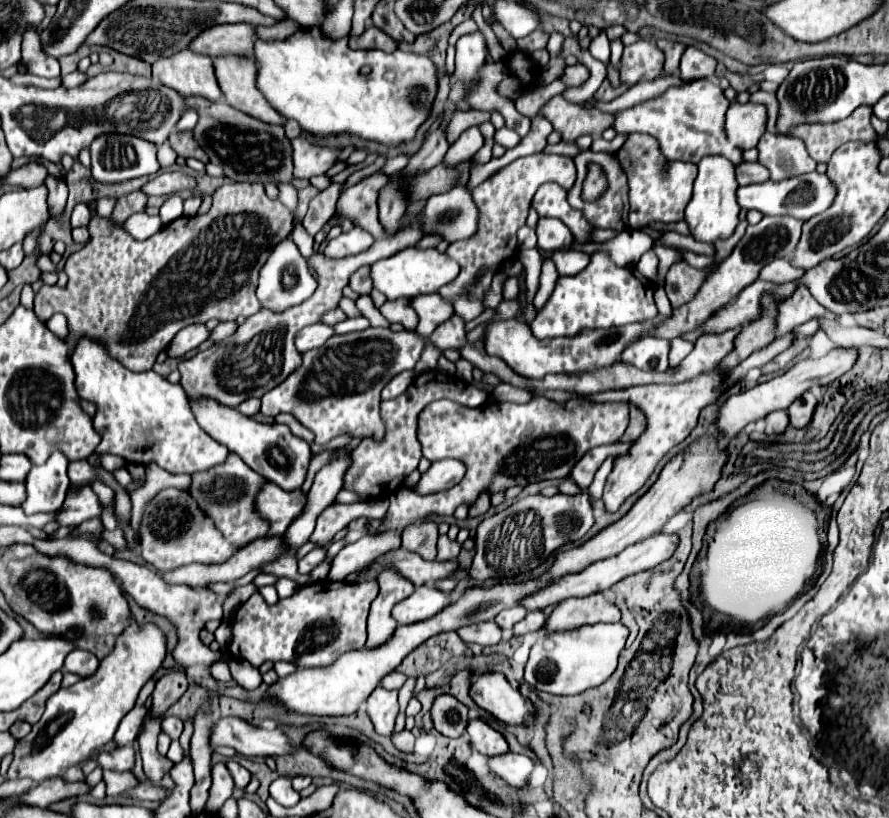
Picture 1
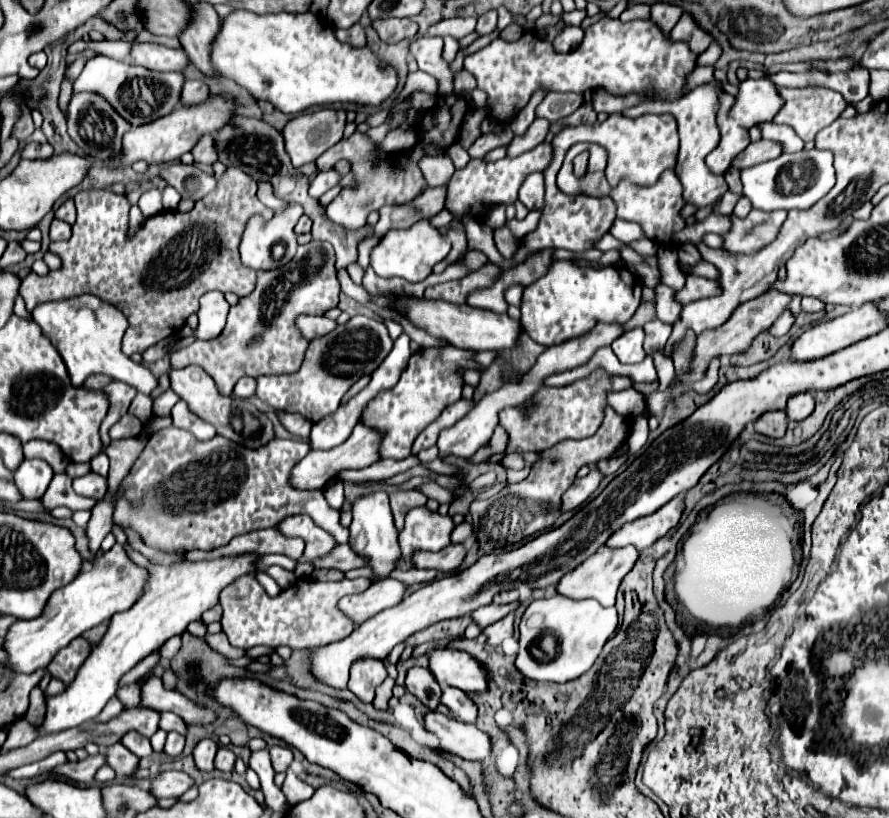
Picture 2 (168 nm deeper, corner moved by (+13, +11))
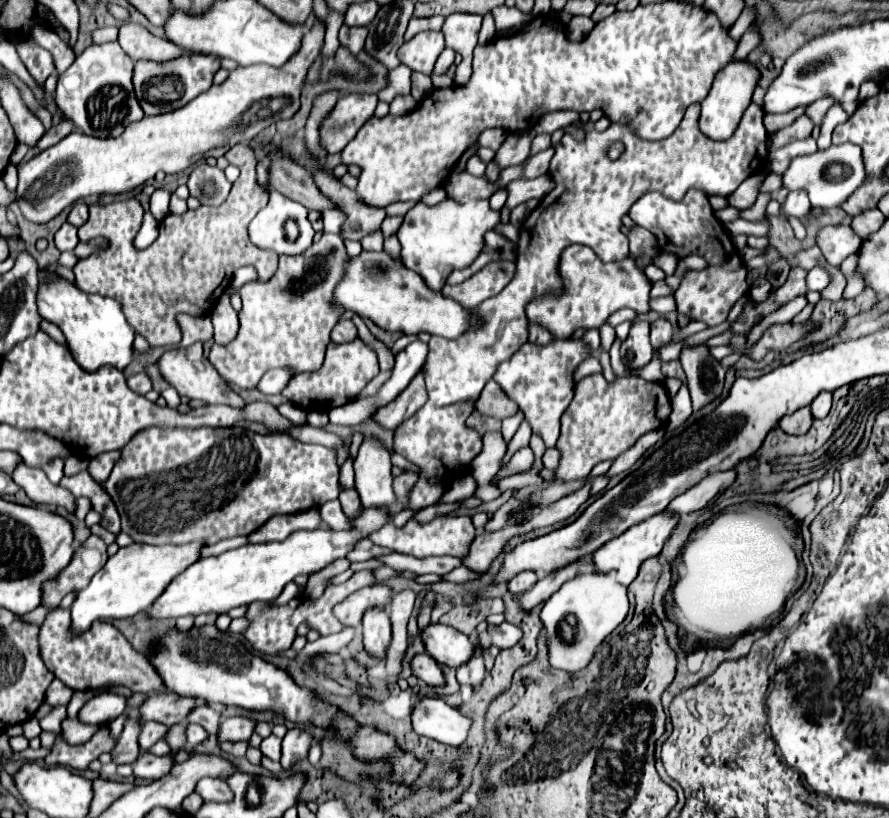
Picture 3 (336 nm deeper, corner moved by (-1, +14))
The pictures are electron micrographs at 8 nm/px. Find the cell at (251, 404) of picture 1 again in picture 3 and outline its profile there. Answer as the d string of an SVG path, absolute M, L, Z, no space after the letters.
M276 368L276 370L270 370L262 376L260 384L256 386L262 394L280 394L280 388L286 386L286 382L290 380L292 372L288 370L282 370L282 368Z

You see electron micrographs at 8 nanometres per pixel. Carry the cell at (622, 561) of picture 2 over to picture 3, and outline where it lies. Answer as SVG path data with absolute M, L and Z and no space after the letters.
M656 514L632 528L628 528L622 536L618 536L616 540L610 540L604 544L604 548L596 550L592 556L594 562L594 572L616 572L616 580L624 586L630 586L632 580L638 576L640 564L652 556L658 556L662 552L662 546L666 542L666 538L670 536L670 532L674 530L674 526L678 524L680 516L676 514Z

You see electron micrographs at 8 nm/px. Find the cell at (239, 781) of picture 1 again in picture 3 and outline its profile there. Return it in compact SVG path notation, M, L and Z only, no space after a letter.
M224 742L220 748L222 748L222 752L230 754L234 758L244 758L246 750L248 750L248 742Z

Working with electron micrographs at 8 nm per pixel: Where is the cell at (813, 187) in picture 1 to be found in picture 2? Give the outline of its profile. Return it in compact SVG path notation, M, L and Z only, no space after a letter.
M798 151L798 153L782 153L778 159L754 165L742 171L744 195L752 201L756 209L774 211L774 209L810 209L816 201L820 201L836 183L834 171L834 155L832 151Z

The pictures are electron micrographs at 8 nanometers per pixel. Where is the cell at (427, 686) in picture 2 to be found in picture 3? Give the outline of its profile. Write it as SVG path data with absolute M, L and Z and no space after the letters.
M420 654L420 656L414 656L412 660L412 674L422 680L424 684L428 686L446 686L446 680L444 680L444 672L440 668L440 664L436 664L436 660L432 660L432 656L428 654Z

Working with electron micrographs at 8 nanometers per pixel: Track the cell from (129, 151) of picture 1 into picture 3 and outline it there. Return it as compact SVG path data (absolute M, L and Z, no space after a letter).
M118 42L92 44L66 72L60 74L56 86L56 104L82 134L96 138L120 136L130 122L136 122L144 116L134 96L132 70L134 62Z

